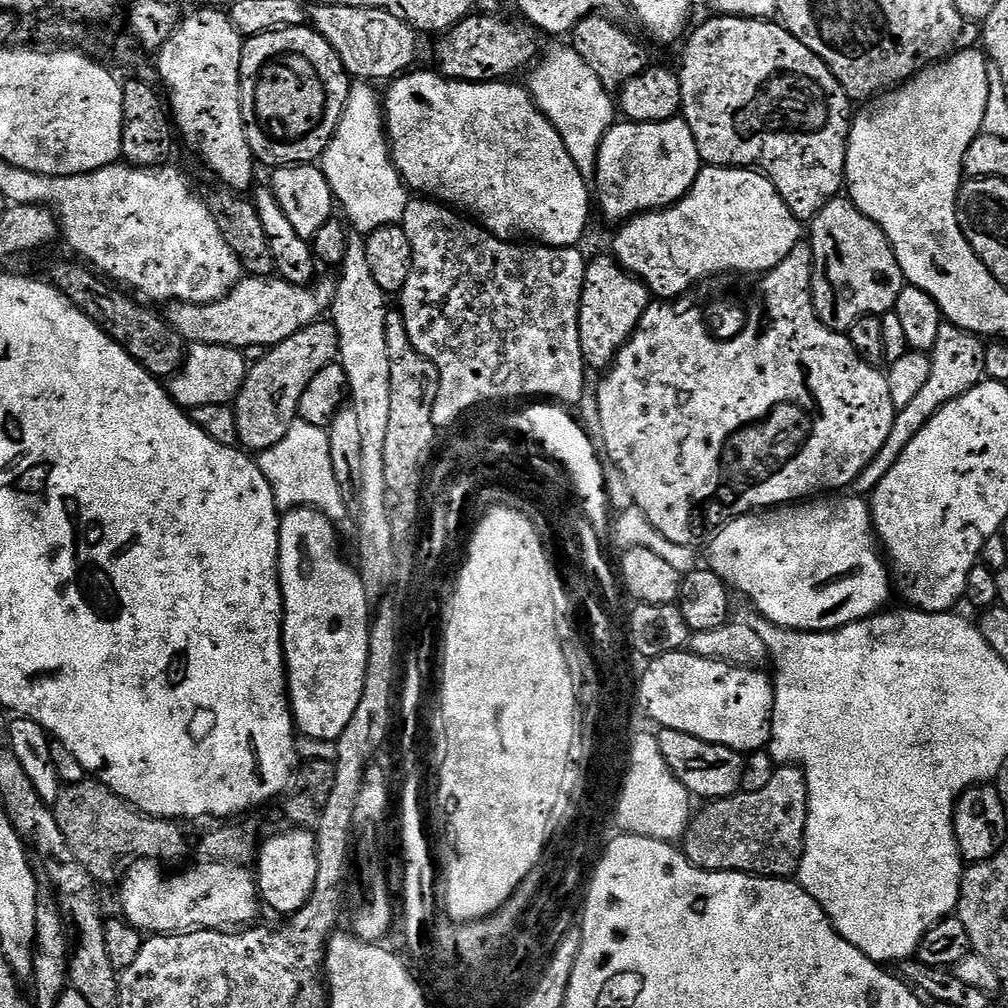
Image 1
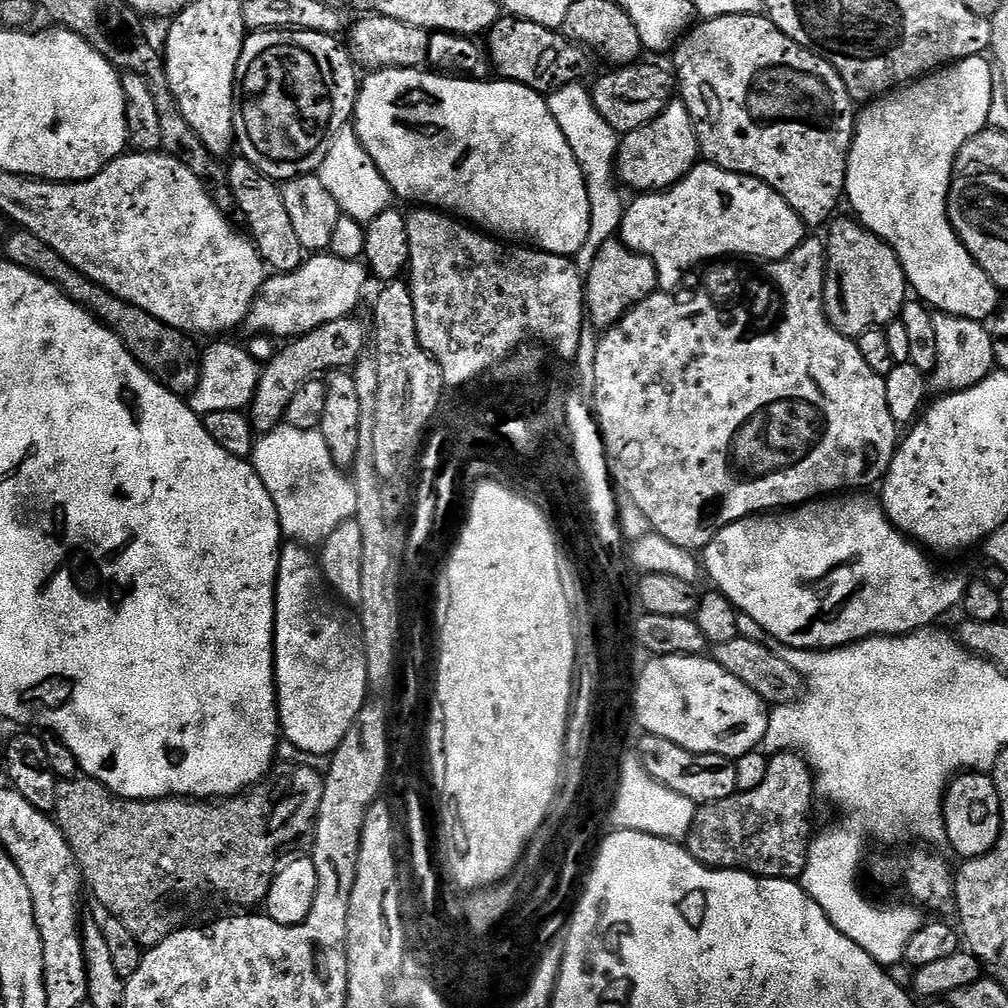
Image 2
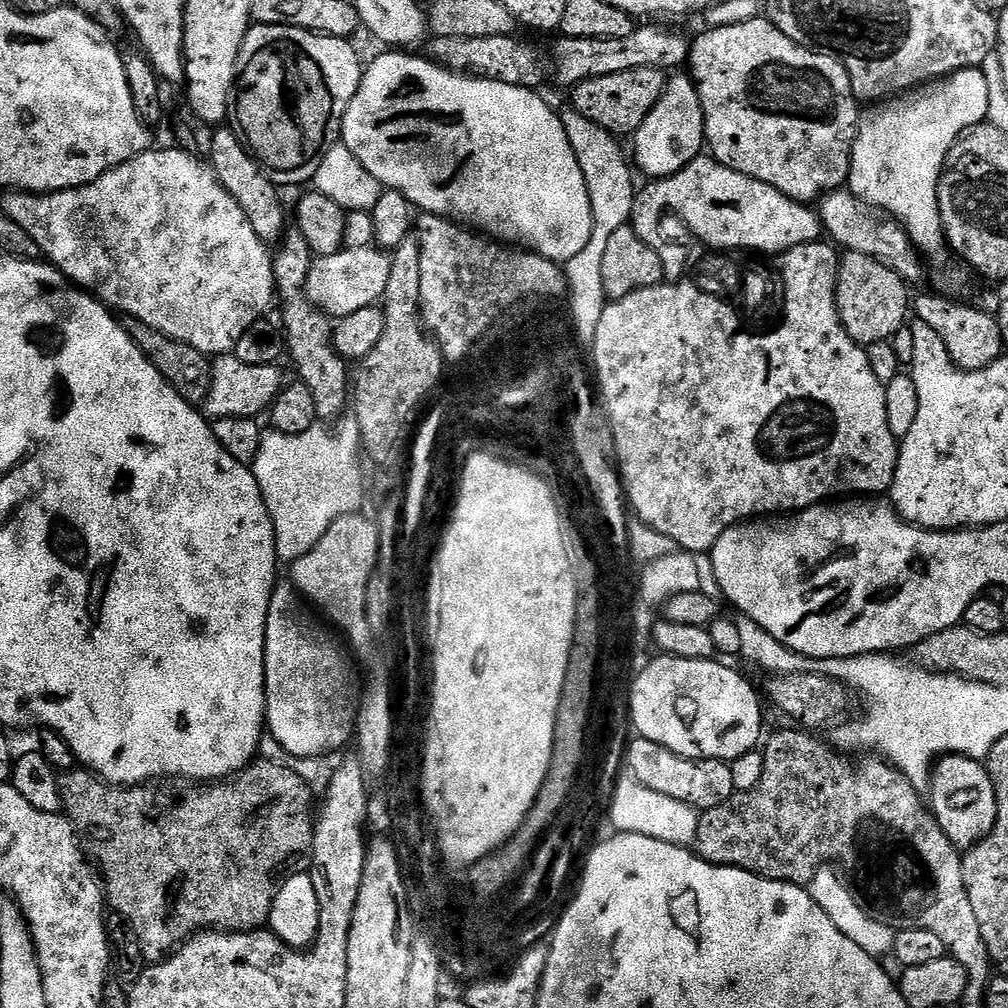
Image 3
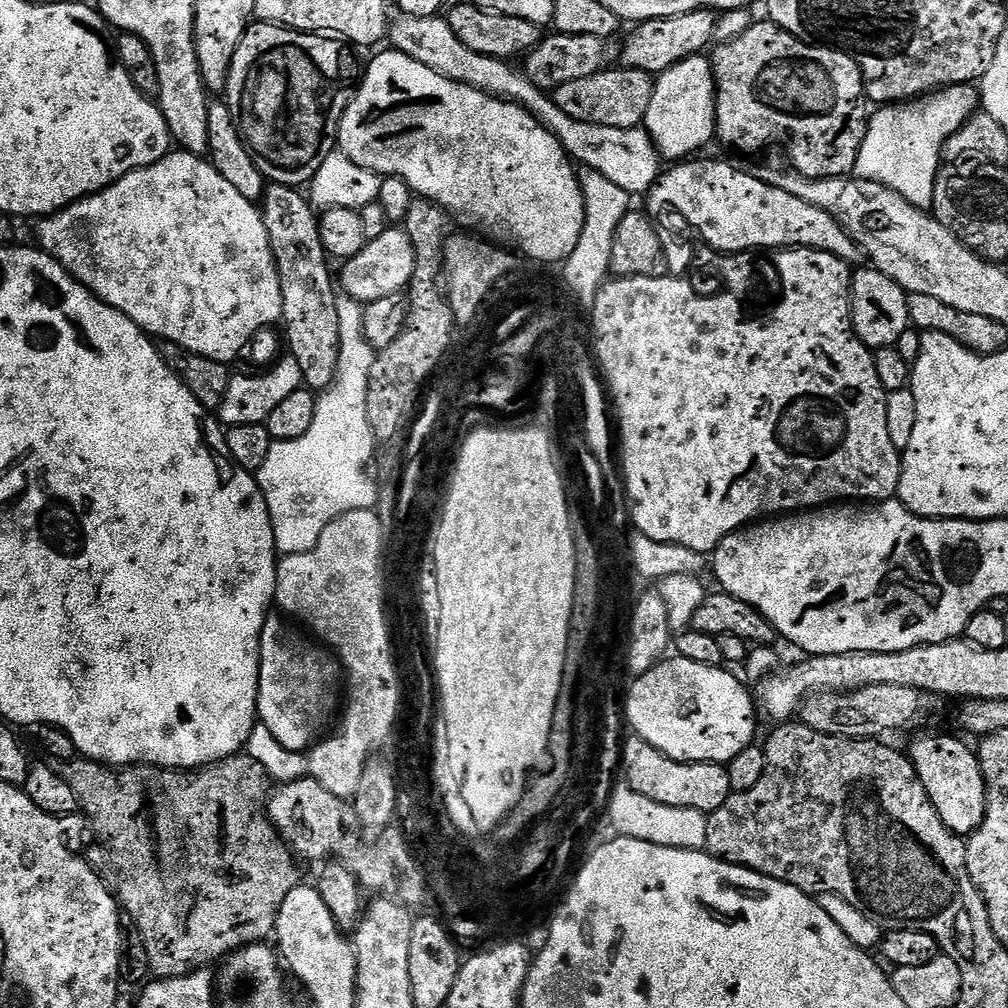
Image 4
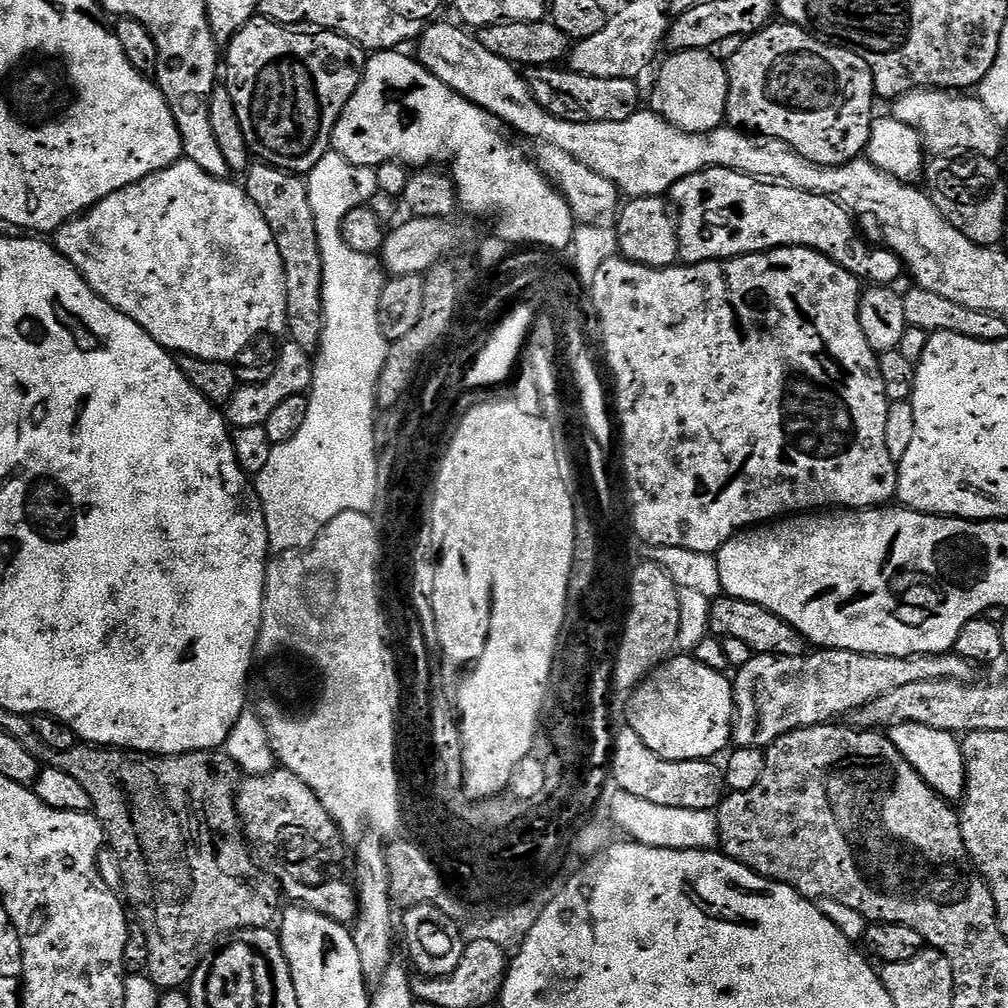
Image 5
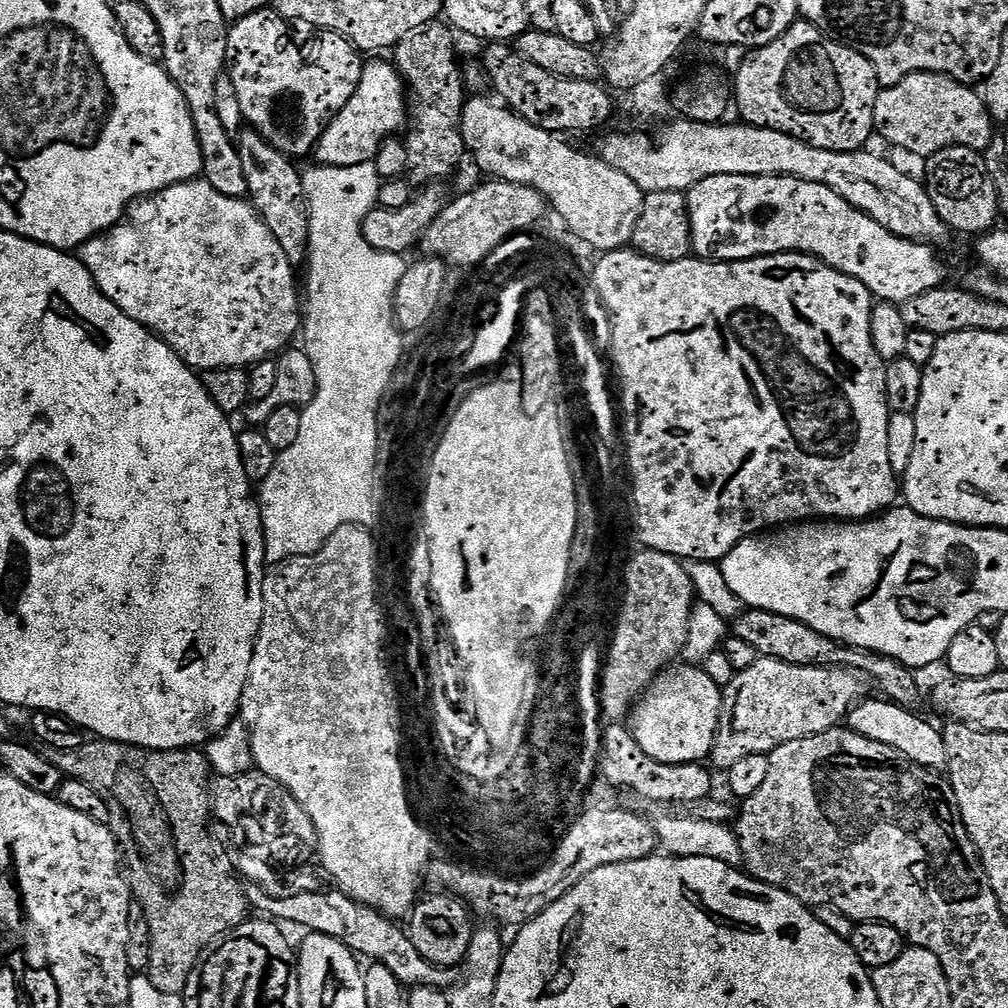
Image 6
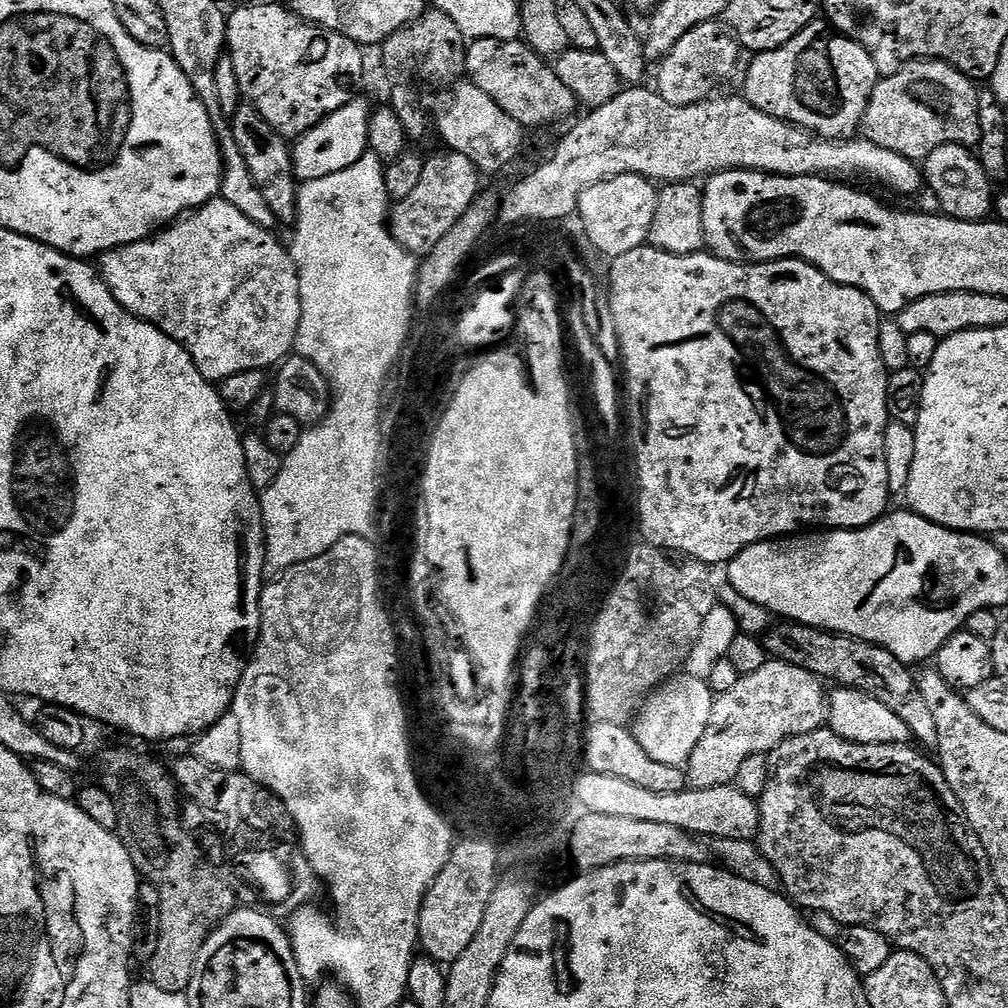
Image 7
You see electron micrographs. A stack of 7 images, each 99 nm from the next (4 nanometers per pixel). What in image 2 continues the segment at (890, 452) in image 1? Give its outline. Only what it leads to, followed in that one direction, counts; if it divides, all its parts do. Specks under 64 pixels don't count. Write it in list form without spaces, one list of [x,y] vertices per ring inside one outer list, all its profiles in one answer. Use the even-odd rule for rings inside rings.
[[[936,314],[932,317],[932,325],[936,335],[936,369],[930,372],[930,388],[933,393],[965,392],[967,388],[973,388],[992,375],[996,368],[995,342],[987,323],[961,316]]]

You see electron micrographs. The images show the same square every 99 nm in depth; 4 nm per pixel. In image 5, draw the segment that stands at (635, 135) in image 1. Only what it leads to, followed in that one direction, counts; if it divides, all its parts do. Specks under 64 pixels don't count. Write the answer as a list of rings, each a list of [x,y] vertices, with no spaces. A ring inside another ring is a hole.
[[[699,48],[686,53],[688,80],[660,80],[652,88],[651,111],[663,118],[667,124],[683,132],[712,132],[725,123],[726,102],[728,101],[728,70],[723,59],[712,56],[711,51]]]

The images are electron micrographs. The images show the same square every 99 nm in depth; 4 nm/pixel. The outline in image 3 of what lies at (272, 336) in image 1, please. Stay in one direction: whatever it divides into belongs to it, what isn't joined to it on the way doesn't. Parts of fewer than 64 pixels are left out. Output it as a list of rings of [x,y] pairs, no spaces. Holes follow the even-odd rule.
[[[347,246],[338,254],[319,257],[308,275],[307,291],[313,304],[324,309],[329,316],[349,316],[366,306],[383,301],[386,284],[390,282],[392,257],[379,247],[354,250]]]

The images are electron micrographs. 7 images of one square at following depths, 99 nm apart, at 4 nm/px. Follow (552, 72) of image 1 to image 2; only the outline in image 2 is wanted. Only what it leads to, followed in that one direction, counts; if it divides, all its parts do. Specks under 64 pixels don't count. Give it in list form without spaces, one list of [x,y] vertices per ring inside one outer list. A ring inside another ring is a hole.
[[[577,82],[562,86],[557,92],[547,97],[550,110],[560,126],[562,134],[566,134],[566,142],[574,150],[578,158],[578,166],[582,166],[582,174],[586,178],[586,190],[590,198],[590,234],[586,238],[586,246],[578,254],[581,265],[588,266],[594,262],[599,247],[619,233],[620,223],[624,217],[626,196],[623,196],[618,183],[616,155],[620,153],[621,137],[612,129],[610,122],[598,114],[592,101],[591,91]]]

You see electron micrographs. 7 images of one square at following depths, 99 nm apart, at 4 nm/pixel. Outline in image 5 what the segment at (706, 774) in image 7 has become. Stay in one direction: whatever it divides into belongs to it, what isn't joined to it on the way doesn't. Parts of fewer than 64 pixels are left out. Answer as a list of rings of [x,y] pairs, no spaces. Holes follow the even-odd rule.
[[[826,648],[823,650],[812,650],[803,656],[758,656],[753,655],[750,662],[746,662],[746,666],[738,669],[734,676],[732,685],[732,702],[734,705],[734,715],[732,718],[732,738],[731,743],[738,748],[767,748],[778,739],[779,736],[790,734],[799,728],[813,728],[819,724],[827,724],[829,722],[839,721],[839,716],[855,713],[857,708],[866,706],[870,702],[874,702],[874,698],[882,698],[882,694],[890,694],[890,690],[902,690],[902,686],[910,686],[910,682],[934,682],[935,680],[959,680],[968,682],[973,679],[973,665],[967,660],[955,654],[941,654],[938,656],[875,656],[874,654],[866,654],[865,652],[851,652],[850,650],[842,650],[841,648]]]

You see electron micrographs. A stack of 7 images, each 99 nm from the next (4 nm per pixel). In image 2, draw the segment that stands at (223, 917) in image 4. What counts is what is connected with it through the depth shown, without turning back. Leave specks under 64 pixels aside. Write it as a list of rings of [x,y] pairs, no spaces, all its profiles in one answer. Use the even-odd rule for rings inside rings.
[[[299,762],[293,763],[293,768],[288,764],[279,768],[280,765],[251,790],[219,802],[195,798],[127,800],[91,778],[60,780],[54,819],[72,847],[80,875],[105,908],[103,911],[117,916],[141,948],[147,950],[181,927],[184,912],[180,903],[191,896],[217,892],[230,903],[241,904],[244,910],[255,909],[252,908],[255,904],[263,905],[281,867],[280,855],[303,844],[311,845],[322,806],[324,776]]]

